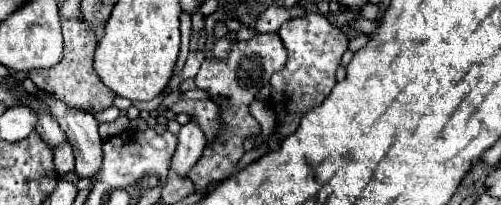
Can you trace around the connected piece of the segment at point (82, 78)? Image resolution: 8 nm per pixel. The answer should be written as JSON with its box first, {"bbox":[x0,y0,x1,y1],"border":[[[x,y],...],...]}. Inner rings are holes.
{"bbox":[28,18,116,112],"border":[[[80,18],[62,20],[62,34],[64,34],[64,58],[62,58],[62,62],[54,68],[30,70],[28,72],[30,80],[37,88],[56,96],[66,106],[90,108],[92,112],[100,112],[100,110],[112,106],[112,100],[116,94],[112,90],[108,90],[108,86],[104,86],[104,82],[100,82],[96,72],[92,70],[92,54],[96,48],[96,36],[94,36],[90,24],[80,20]]]}

